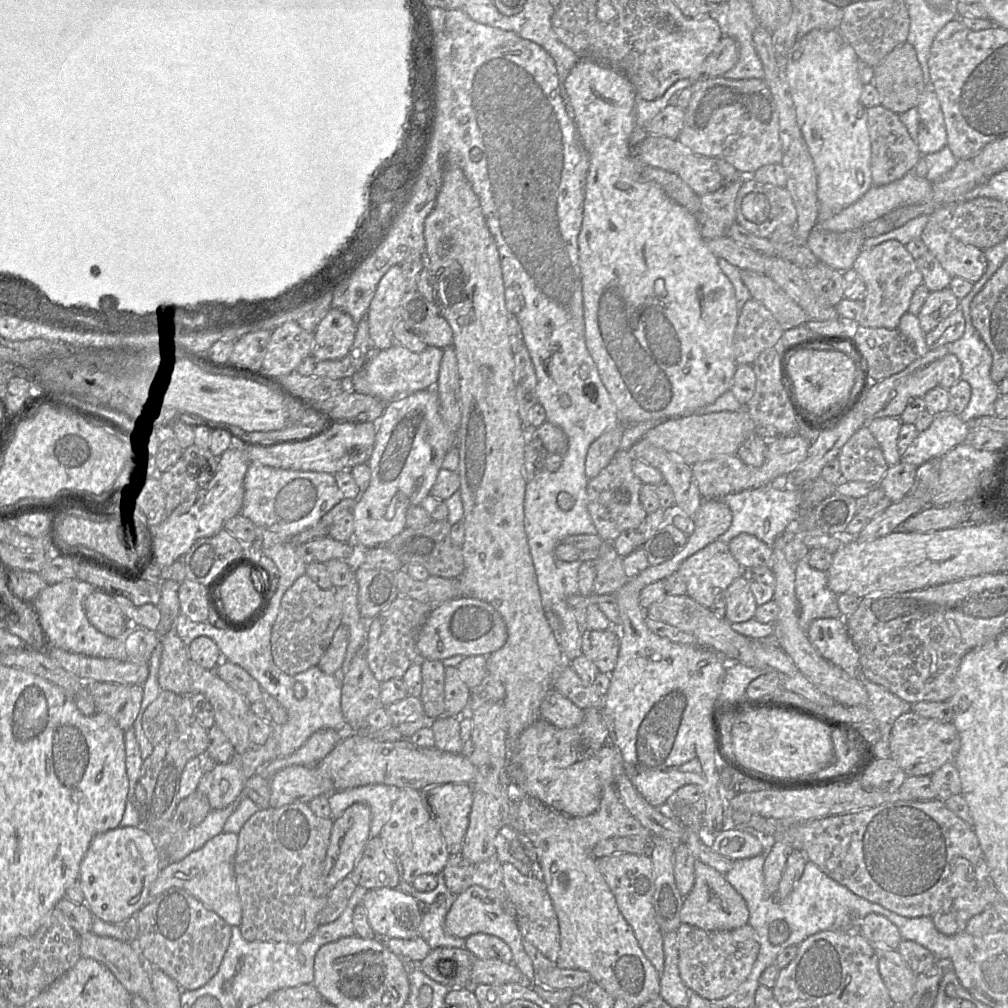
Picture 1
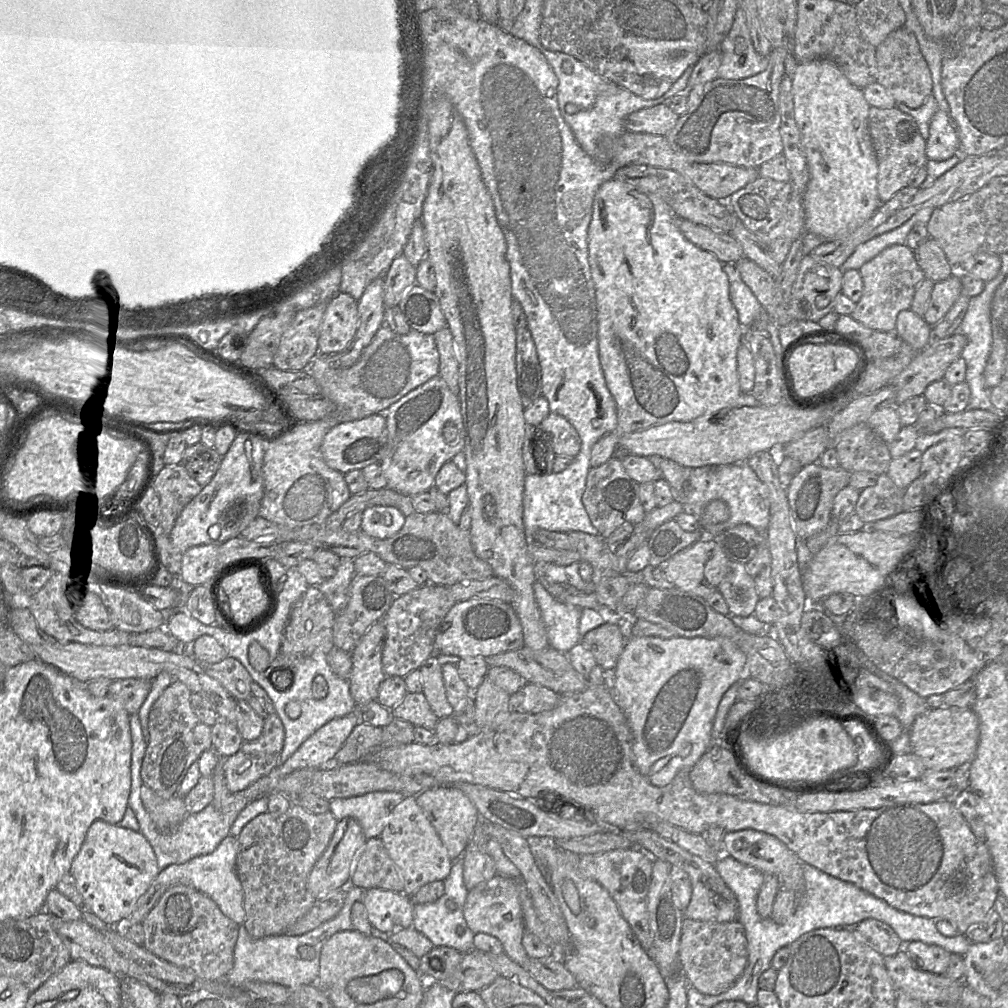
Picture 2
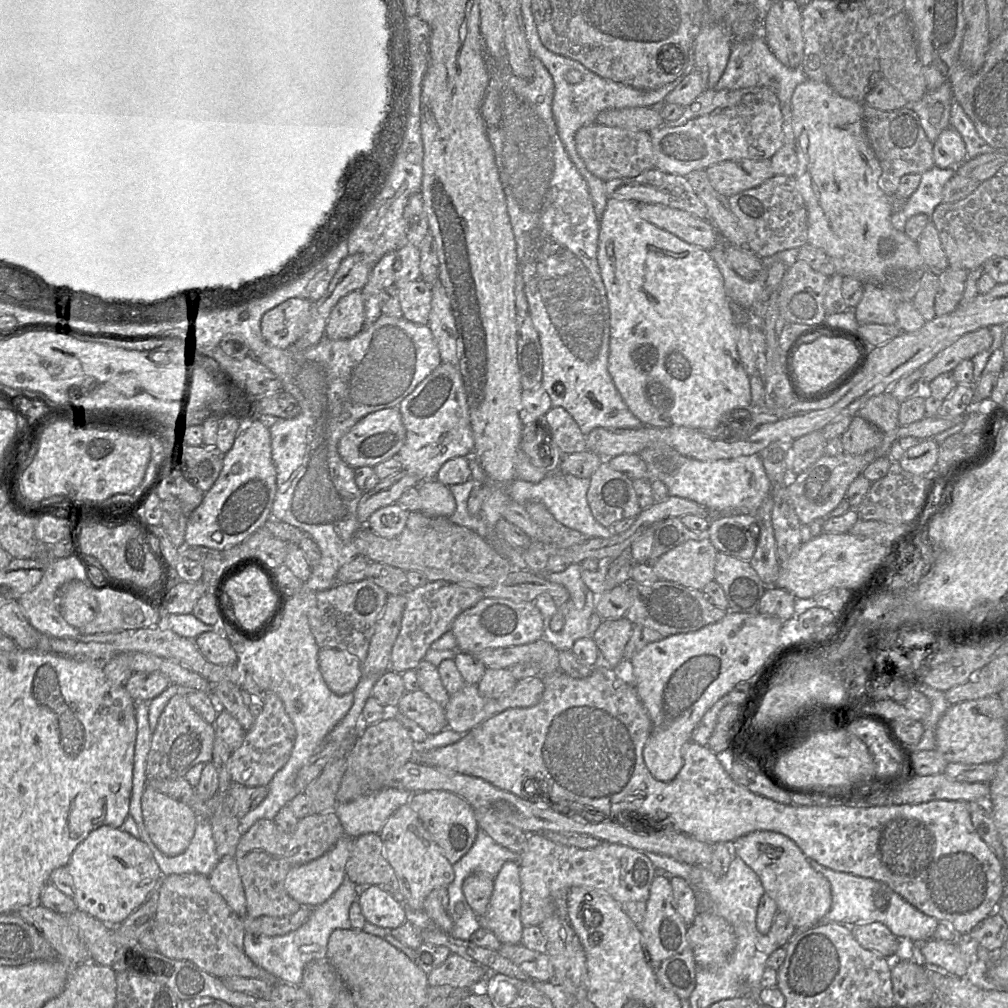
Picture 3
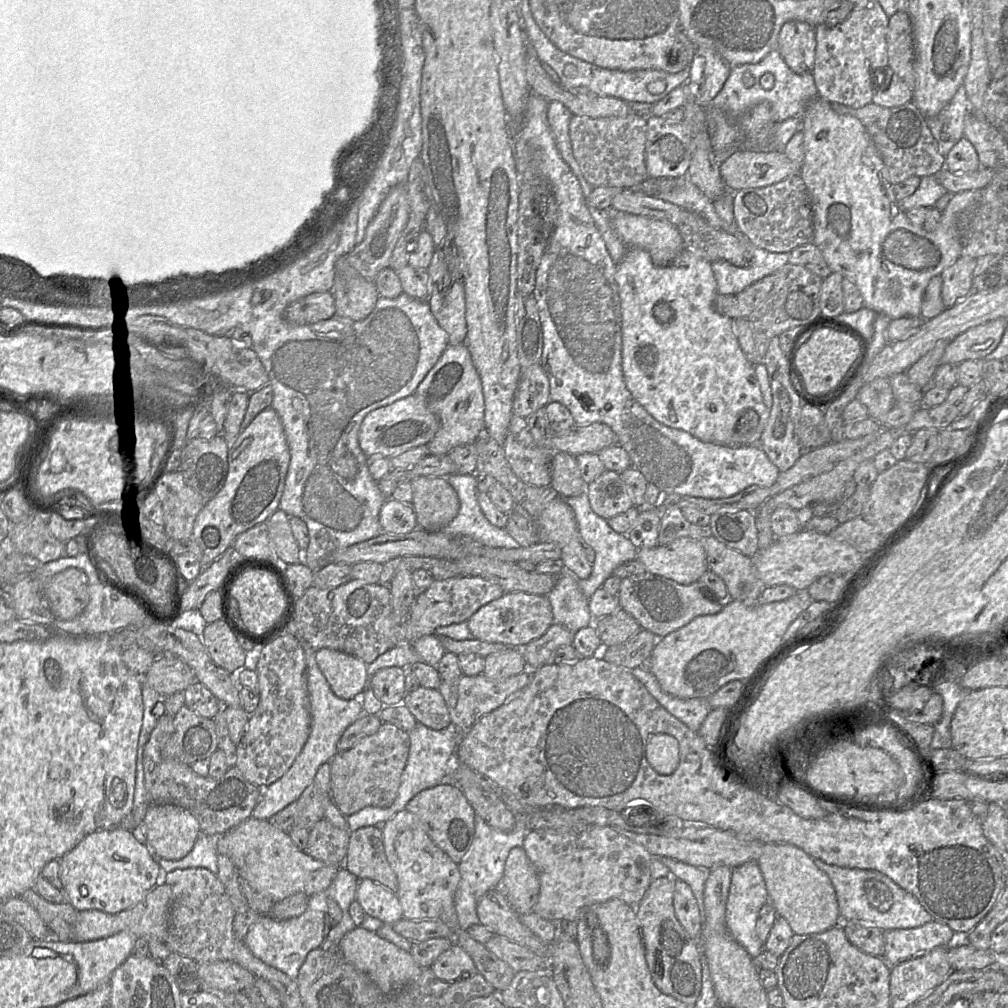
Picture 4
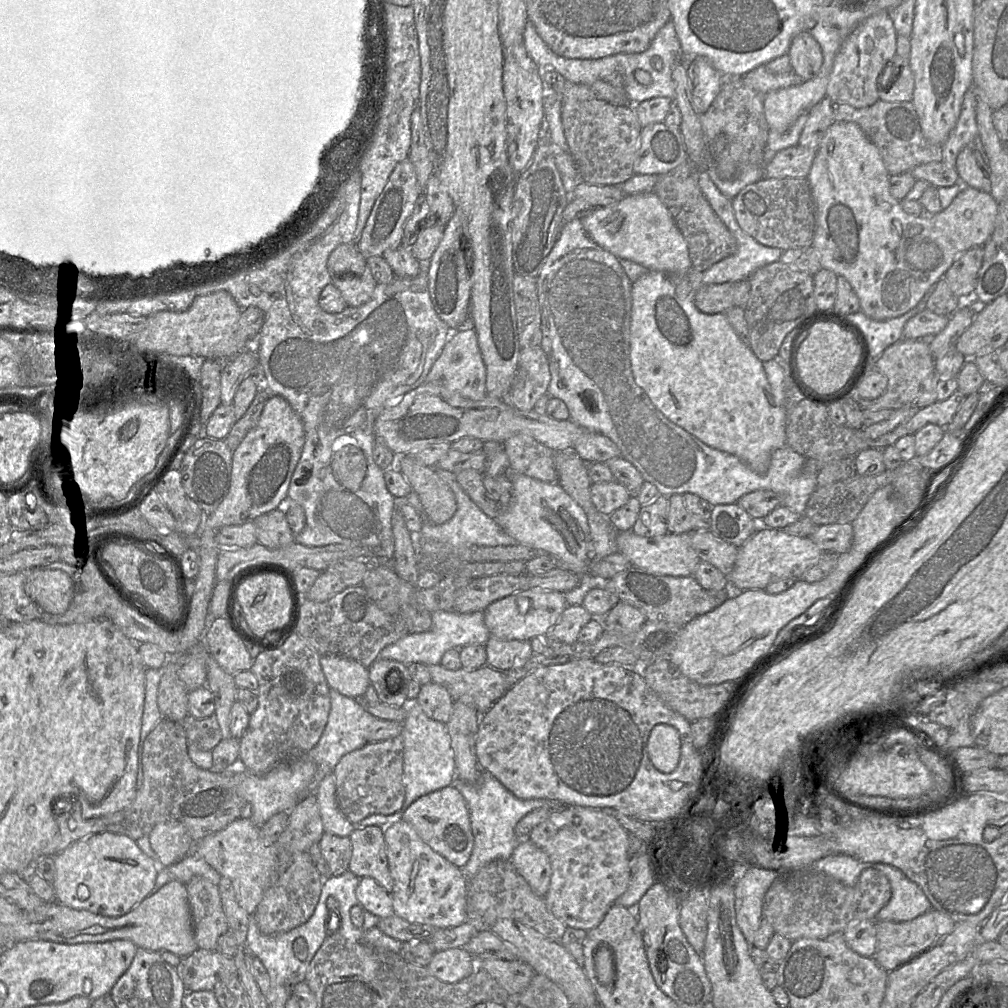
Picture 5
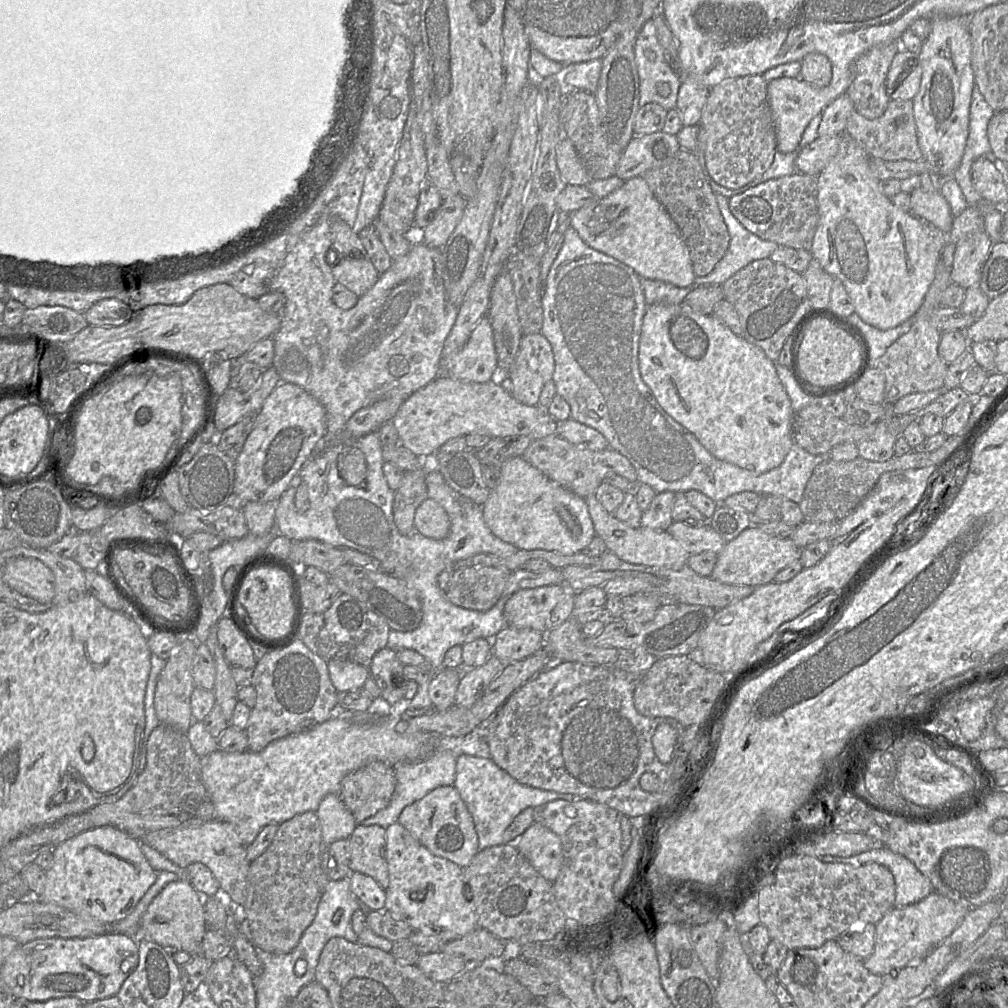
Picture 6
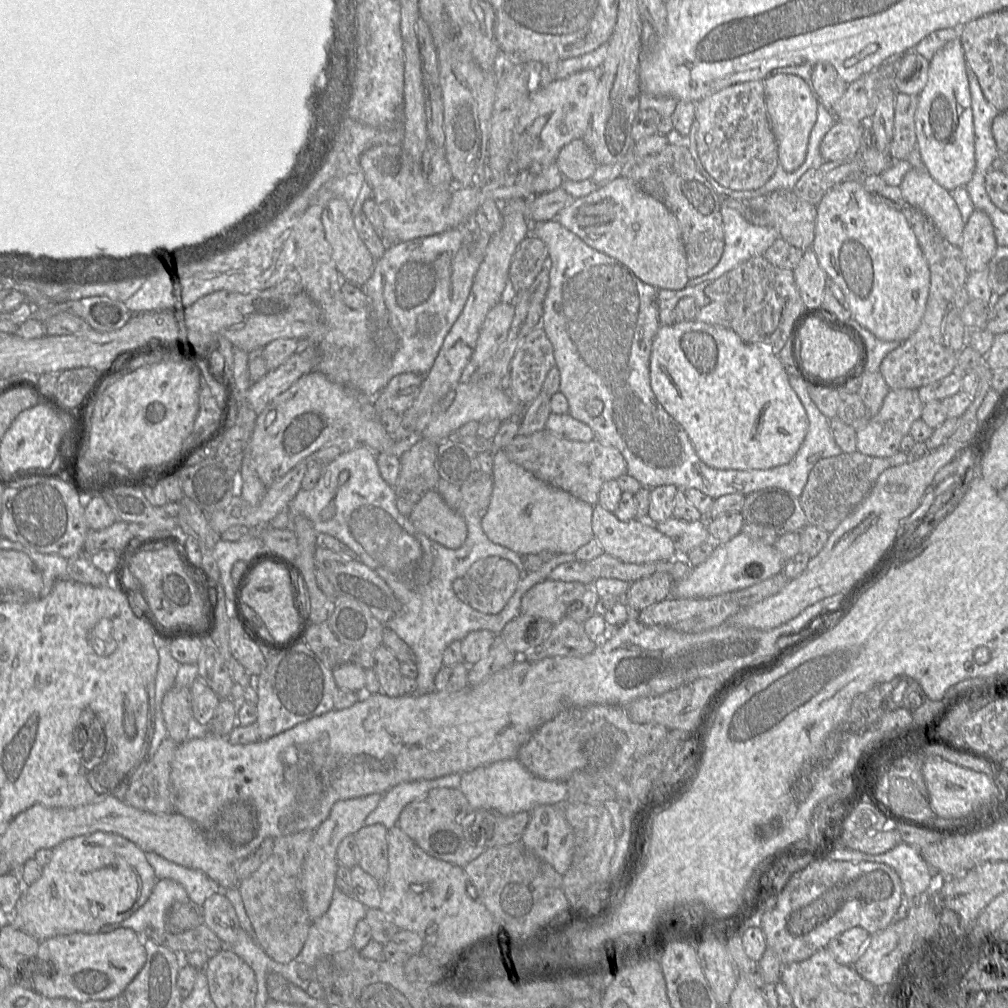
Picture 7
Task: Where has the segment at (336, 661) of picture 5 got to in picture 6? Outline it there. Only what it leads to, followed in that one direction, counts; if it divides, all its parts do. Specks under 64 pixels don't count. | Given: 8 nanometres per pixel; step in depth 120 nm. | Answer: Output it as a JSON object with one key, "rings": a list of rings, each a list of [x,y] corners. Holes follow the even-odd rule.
{"rings":[[[350,660],[327,662],[329,676],[337,692],[362,688],[370,676],[369,668]]]}

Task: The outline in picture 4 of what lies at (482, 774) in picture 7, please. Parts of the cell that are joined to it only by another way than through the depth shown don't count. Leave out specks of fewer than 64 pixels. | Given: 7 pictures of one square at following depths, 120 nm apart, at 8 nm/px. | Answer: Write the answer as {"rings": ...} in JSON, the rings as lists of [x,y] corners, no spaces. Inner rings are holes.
{"rings":[[[528,813],[514,815],[515,825],[509,832],[502,832],[487,824],[480,816],[475,818],[475,834],[468,853],[458,864],[461,879],[454,895],[454,906],[457,913],[459,926],[467,930],[470,926],[479,924],[477,902],[487,891],[501,887],[506,859],[515,847],[523,847],[528,827]]]}

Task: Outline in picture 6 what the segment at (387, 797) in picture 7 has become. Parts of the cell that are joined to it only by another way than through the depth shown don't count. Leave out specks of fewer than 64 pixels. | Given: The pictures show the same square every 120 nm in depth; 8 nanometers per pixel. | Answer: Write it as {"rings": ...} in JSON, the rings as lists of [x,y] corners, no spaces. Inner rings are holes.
{"rings":[[[439,751],[423,760],[402,761],[399,764],[395,764],[396,786],[390,803],[387,807],[378,811],[375,815],[366,818],[360,824],[365,826],[377,824],[387,828],[389,825],[398,822],[398,817],[406,806],[420,800],[439,786],[454,785],[456,778],[456,760],[457,756],[454,753],[450,751]]]}

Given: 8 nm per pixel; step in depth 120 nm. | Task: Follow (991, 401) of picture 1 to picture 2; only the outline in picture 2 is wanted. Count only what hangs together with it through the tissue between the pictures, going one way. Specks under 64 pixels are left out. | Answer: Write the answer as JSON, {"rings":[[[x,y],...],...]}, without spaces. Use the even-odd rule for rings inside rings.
{"rings":[[[999,273],[994,281],[991,280],[985,284],[985,288],[981,294],[970,298],[967,312],[957,332],[967,338],[967,344],[961,354],[961,358],[963,358],[966,363],[965,382],[970,388],[970,401],[967,406],[967,410],[969,411],[996,411],[990,400],[991,389],[985,384],[984,371],[992,345],[991,303],[996,289],[1005,278],[1006,276],[1004,276],[1004,274]]]}

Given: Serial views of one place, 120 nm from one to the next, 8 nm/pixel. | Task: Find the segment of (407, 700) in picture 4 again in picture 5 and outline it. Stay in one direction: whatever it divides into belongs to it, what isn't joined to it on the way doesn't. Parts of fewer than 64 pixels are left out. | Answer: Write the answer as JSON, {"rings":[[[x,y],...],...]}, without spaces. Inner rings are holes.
{"rings":[[[429,682],[421,685],[416,702],[431,719],[447,724],[454,701],[449,692],[439,684]]]}

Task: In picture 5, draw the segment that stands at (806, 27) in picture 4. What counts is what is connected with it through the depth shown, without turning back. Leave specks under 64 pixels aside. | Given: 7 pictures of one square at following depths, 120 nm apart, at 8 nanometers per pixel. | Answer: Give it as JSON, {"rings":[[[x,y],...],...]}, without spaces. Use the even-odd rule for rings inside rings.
{"rings":[[[801,32],[792,39],[787,55],[792,71],[803,80],[816,77],[823,63],[821,47],[808,32]]]}

